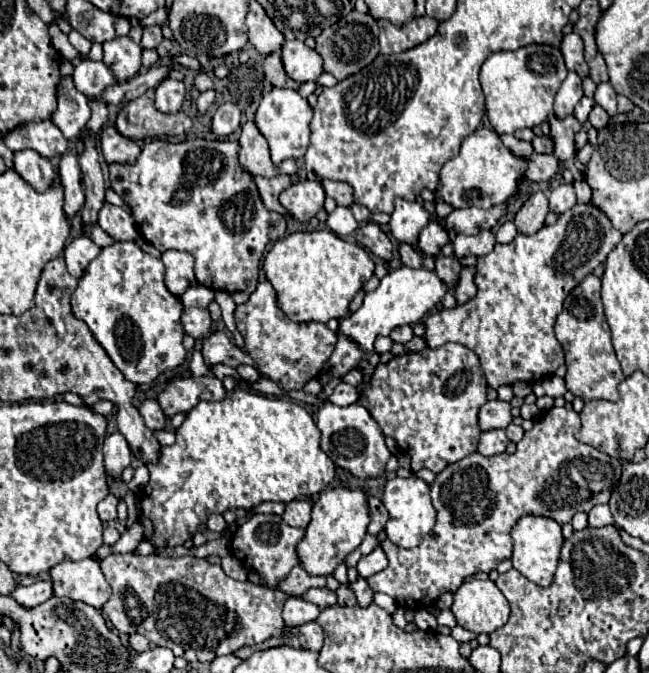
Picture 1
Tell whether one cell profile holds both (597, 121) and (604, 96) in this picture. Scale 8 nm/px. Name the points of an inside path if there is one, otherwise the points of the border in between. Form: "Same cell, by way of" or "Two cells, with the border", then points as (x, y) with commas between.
Two cells, with the border (595, 105), (604, 108), (604, 110), (606, 110), (606, 112), (613, 119)

